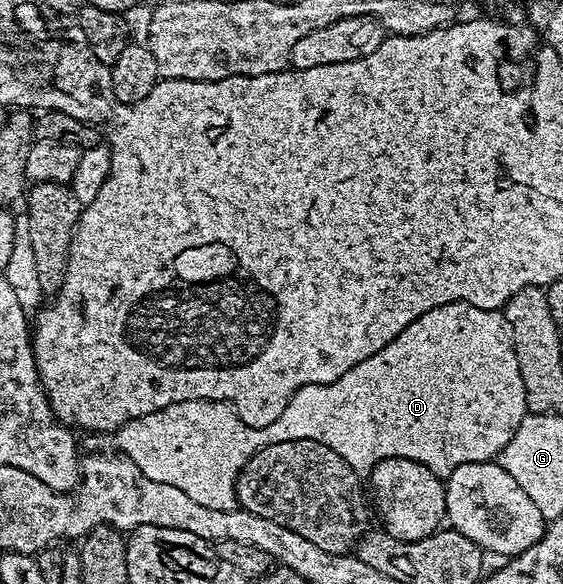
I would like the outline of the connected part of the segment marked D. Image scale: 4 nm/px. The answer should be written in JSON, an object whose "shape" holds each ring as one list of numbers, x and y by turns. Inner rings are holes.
{"shape":[[453,302,444,304,440,308,432,308,432,312,424,312,424,316,412,320,412,324,408,324,408,328,404,328,404,332,400,332,400,336,396,336,396,340,392,340,392,344,384,344,384,348,380,348,380,352,376,352,376,356,368,356,368,360,358,362,351,370,344,372,344,376,340,376,340,380,336,380,332,384,308,384,304,388,300,388,292,396,292,400,288,400,284,412,280,412,276,421,264,428,244,424,238,411,229,402,184,400,124,424,116,431,116,438,118,438,117,449,126,457,131,458,136,464,136,468,140,468,140,472,144,472,144,476,148,476,160,484,172,484,172,488,180,488,180,492,192,496,192,500,204,504,204,508,232,510,238,506,238,474,244,469,252,455,268,444,276,444,284,440,304,440,305,438,316,440,320,444,328,444,332,448,332,452,339,454,359,476,369,475,371,470,376,468,376,464,382,460,388,460,389,457,406,457,408,460,426,465,434,474,448,476,453,470,460,468,460,464,488,462,497,459,502,449,512,440,527,413,524,380,520,376,520,364,516,360,516,352,510,339,510,328,506,324,505,313,502,310,476,308,467,302]]}

